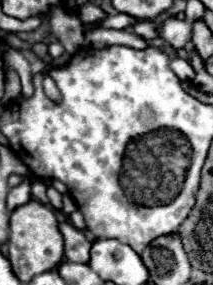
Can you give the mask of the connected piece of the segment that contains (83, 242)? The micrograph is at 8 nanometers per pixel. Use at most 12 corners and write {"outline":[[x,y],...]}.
{"outline":[[69,222],[59,232],[65,242],[65,258],[89,260],[91,242]]}

